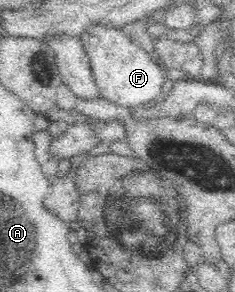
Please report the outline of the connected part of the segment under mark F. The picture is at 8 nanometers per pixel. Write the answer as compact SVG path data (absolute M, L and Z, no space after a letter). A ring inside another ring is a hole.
M96 22L79 37L99 89L99 95L124 108L151 107L162 100L171 83L172 74L149 57L134 38L126 36L122 28Z

